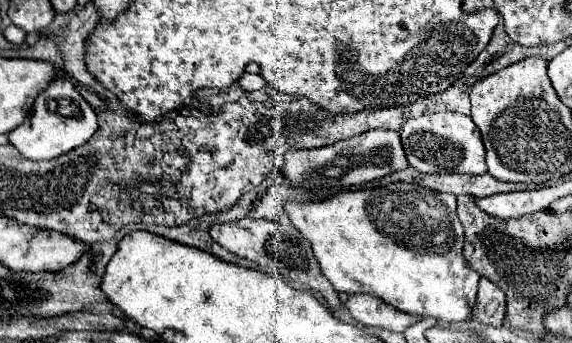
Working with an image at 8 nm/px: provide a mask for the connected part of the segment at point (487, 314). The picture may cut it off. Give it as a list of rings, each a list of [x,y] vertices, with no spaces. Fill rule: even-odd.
[[[482,277],[478,287],[478,307],[474,309],[474,321],[500,327],[504,321],[504,311],[506,311],[504,293],[492,281]]]

